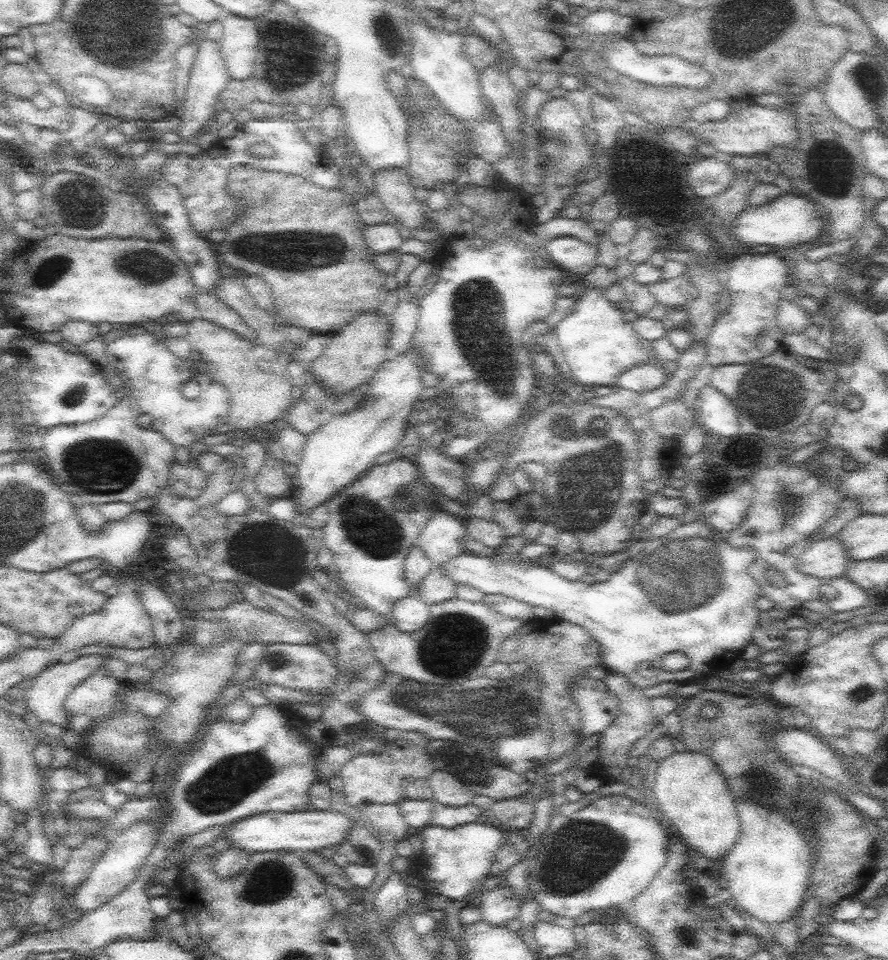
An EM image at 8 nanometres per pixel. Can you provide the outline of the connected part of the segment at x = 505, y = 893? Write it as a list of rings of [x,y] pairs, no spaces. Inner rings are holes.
[[[496,886],[494,890],[490,890],[480,906],[482,910],[482,920],[489,922],[490,926],[506,926],[518,919],[521,910],[521,900],[516,898],[515,890],[510,886]]]

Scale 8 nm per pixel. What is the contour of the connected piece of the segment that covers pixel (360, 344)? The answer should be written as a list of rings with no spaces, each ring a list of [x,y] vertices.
[[[376,310],[360,314],[338,334],[332,335],[326,350],[307,368],[332,395],[348,395],[358,387],[371,383],[382,363],[390,359],[390,329],[391,318],[388,319],[388,316],[376,315]]]

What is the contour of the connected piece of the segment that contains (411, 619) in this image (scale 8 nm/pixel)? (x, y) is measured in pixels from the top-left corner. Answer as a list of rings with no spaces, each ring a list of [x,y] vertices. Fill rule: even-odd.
[[[408,595],[393,608],[392,622],[402,631],[411,633],[420,630],[430,618],[431,606],[420,597]]]

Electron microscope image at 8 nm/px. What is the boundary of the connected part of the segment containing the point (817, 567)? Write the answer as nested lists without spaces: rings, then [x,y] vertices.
[[[833,535],[815,541],[810,548],[806,548],[797,560],[797,569],[802,574],[816,578],[838,578],[846,576],[849,560],[846,547],[838,539],[838,535]]]

